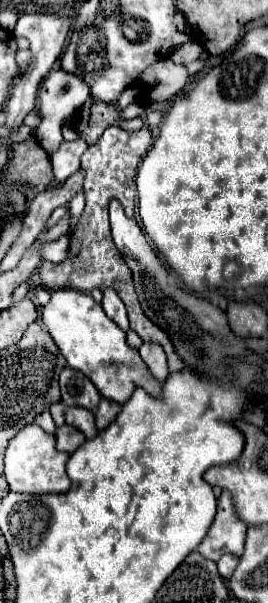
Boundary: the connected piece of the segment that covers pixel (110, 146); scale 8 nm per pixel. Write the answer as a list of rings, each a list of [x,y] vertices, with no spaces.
[[[116,125],[108,127],[104,135],[88,147],[88,151],[82,155],[82,169],[84,169],[84,193],[86,193],[86,209],[80,215],[76,227],[70,233],[70,247],[68,255],[62,263],[50,263],[42,261],[38,267],[38,279],[44,289],[78,289],[78,291],[92,291],[94,287],[106,289],[114,287],[118,295],[124,299],[124,305],[128,307],[128,317],[130,317],[130,327],[144,339],[144,341],[156,341],[164,347],[166,357],[168,357],[168,367],[170,371],[180,371],[184,369],[184,361],[176,355],[176,349],[172,347],[172,341],[160,327],[156,327],[142,311],[138,299],[136,299],[136,289],[132,283],[132,273],[128,271],[128,265],[124,263],[124,257],[120,251],[116,251],[116,245],[112,243],[110,235],[110,223],[108,223],[108,203],[112,199],[118,199],[126,211],[128,217],[134,217],[134,207],[136,207],[136,169],[140,161],[144,159],[146,151],[150,149],[152,143],[152,131],[150,127],[144,127],[140,131],[124,131]]]

